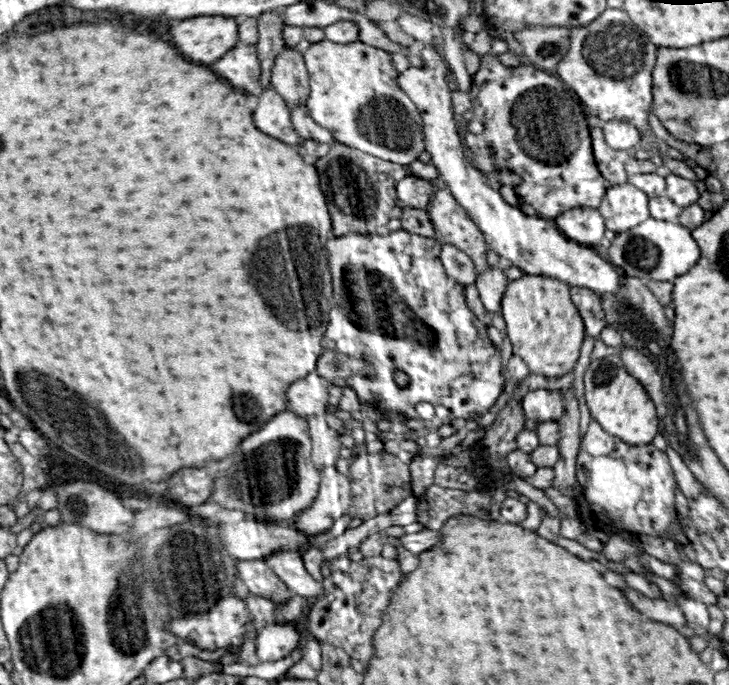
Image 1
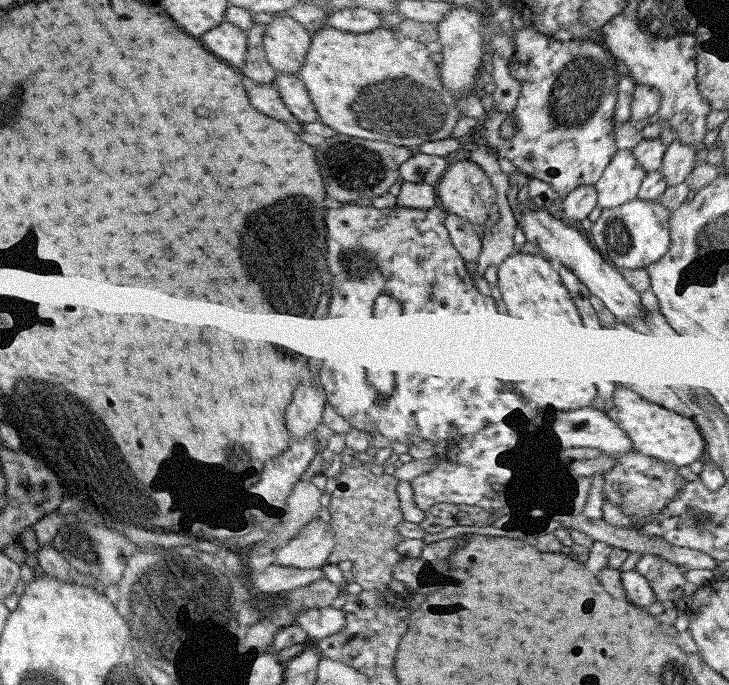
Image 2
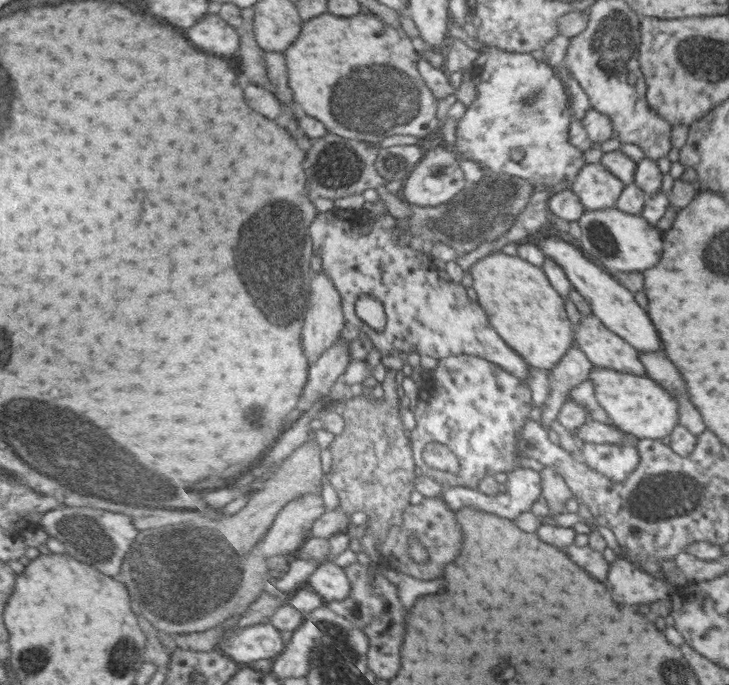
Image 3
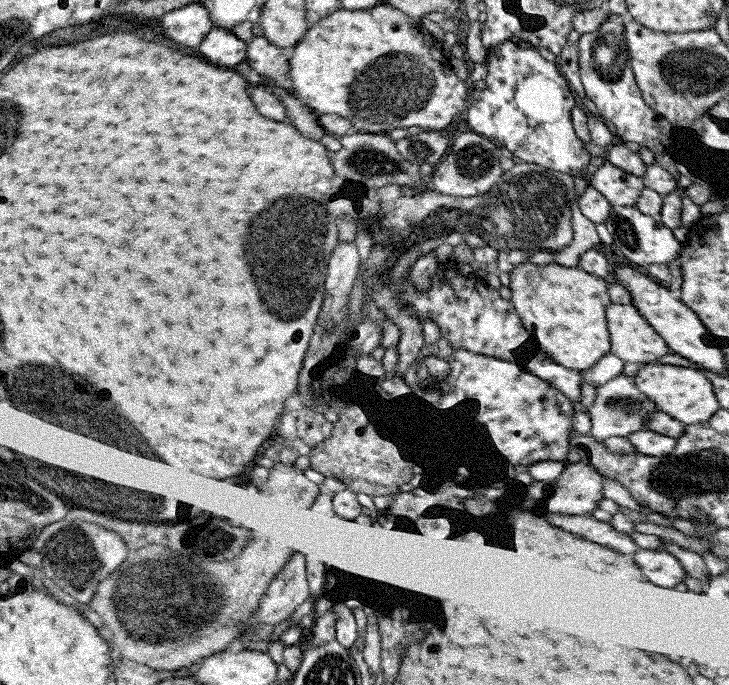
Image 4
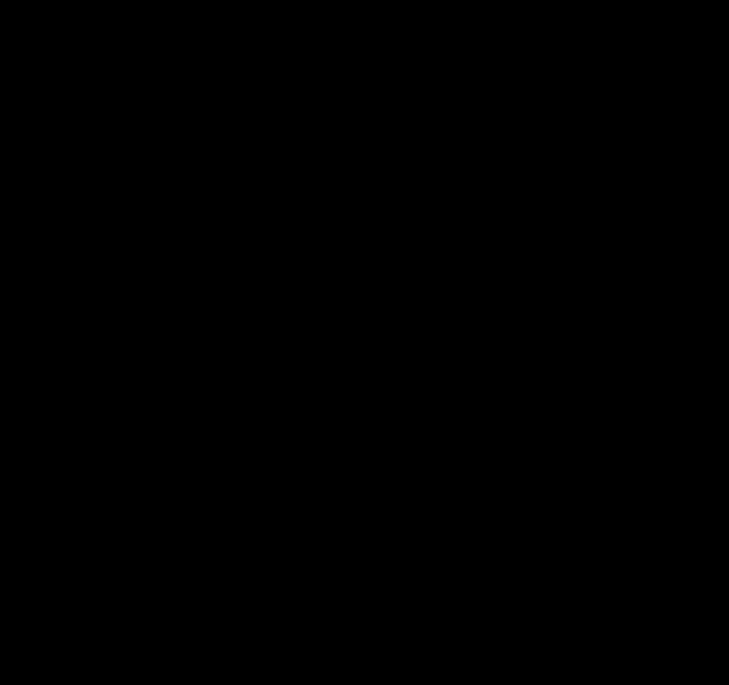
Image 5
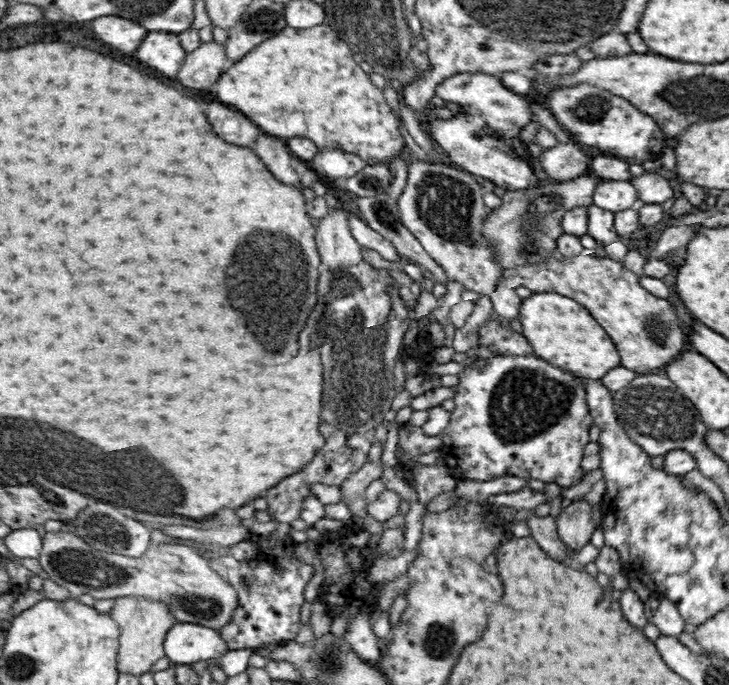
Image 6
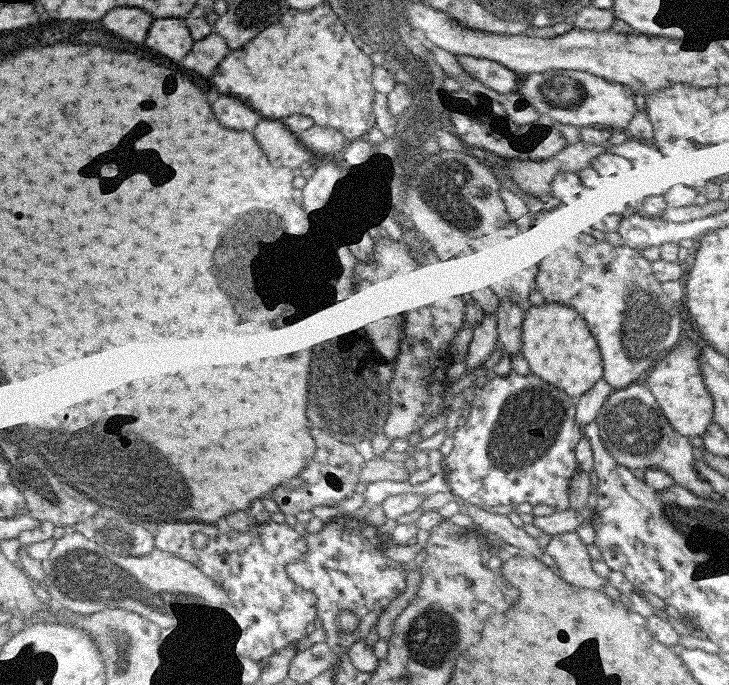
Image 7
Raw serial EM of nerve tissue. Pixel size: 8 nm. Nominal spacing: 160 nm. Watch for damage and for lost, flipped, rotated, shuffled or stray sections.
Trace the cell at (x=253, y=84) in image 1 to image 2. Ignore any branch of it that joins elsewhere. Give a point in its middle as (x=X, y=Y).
(x=229, y=43)

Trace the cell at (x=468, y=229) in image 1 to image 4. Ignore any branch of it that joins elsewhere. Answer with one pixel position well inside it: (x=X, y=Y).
(x=474, y=164)

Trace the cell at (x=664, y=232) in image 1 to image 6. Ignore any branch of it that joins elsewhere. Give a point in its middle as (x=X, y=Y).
(x=600, y=227)

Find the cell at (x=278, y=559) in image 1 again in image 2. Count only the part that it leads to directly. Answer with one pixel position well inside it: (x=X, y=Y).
(x=321, y=623)

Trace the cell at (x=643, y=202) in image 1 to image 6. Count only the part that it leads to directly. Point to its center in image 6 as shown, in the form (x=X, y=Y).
(x=611, y=196)

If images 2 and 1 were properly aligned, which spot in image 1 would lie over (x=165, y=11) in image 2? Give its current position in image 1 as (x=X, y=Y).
(x=161, y=41)

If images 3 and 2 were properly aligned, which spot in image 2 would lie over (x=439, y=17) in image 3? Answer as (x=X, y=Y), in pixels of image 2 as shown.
(x=466, y=22)

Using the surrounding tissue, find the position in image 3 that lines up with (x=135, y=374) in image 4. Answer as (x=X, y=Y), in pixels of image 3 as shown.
(x=120, y=391)

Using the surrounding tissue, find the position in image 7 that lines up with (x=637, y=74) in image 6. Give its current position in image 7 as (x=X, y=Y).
(x=616, y=51)

